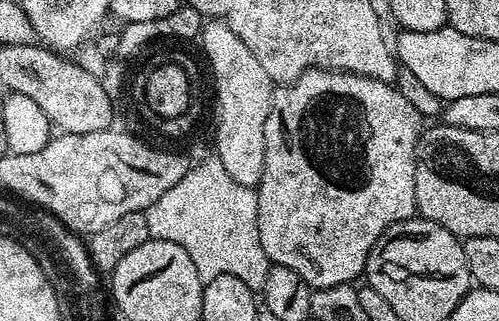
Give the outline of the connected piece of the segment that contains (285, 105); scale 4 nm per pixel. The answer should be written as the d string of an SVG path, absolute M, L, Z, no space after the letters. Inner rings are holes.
M308 69L305 74L297 81L290 81L284 87L274 88L273 101L270 103L270 113L267 115L265 125L265 161L262 163L261 180L256 186L257 195L257 222L259 223L259 239L263 243L263 251L269 256L270 262L274 265L282 265L283 267L291 267L291 271L295 271L295 275L299 275L309 284L310 290L326 289L327 287L335 287L336 285L347 285L356 282L356 277L360 278L365 271L367 263L367 255L371 251L371 247L375 247L375 243L379 239L379 235L383 235L383 231L389 226L395 224L396 221L406 221L408 217L414 216L417 204L415 203L415 167L417 166L417 140L421 138L423 132L423 118L419 111L415 111L415 107L411 107L411 103L407 103L407 99L403 99L401 90L394 87L388 81L376 81L370 77L364 77L358 73L342 73L336 69Z

